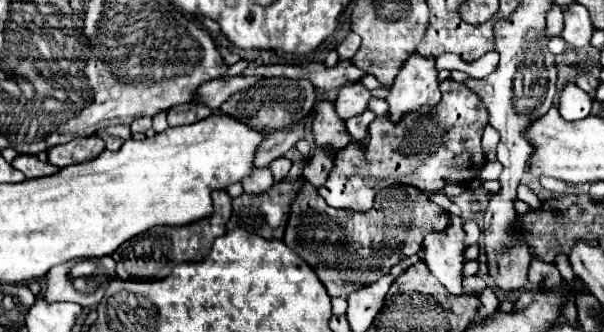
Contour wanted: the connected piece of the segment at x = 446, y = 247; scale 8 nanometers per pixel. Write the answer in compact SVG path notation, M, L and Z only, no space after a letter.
M451 215L449 225L443 231L429 231L423 239L423 249L425 249L425 263L431 269L431 273L447 287L449 293L459 295L463 291L463 265L465 265L463 219L459 215Z

